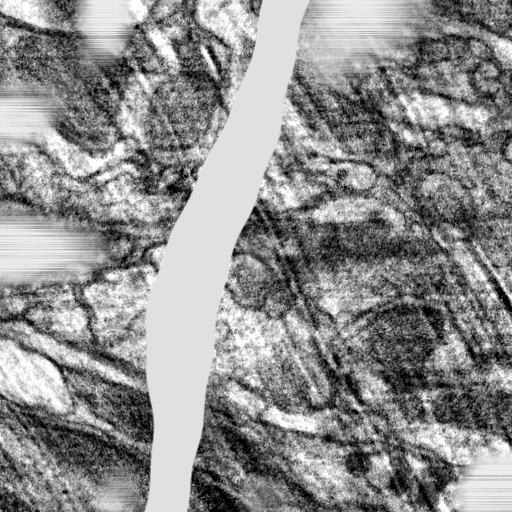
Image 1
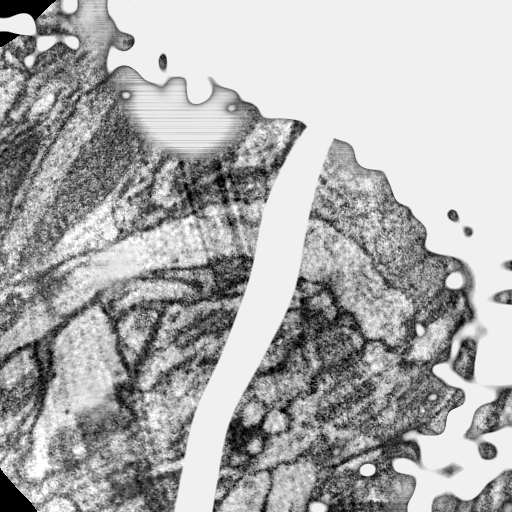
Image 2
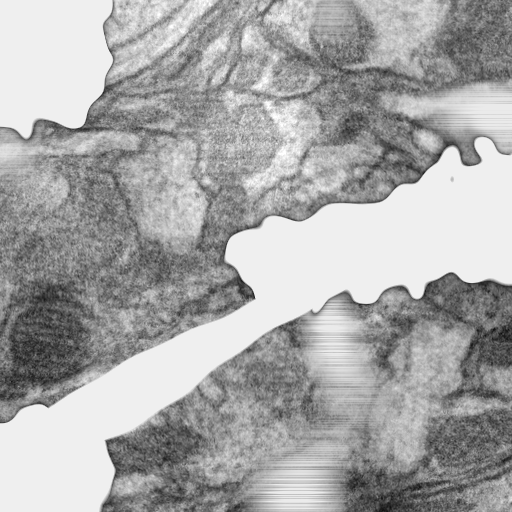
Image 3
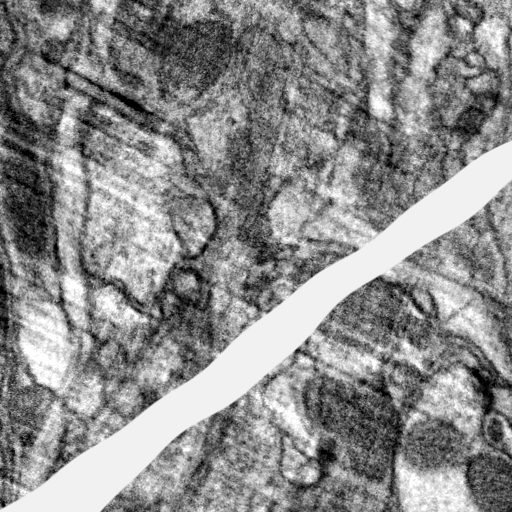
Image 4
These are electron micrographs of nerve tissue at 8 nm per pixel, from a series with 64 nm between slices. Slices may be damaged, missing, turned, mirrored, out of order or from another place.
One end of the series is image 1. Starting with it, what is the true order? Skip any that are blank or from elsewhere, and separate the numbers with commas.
1, 4, 3, 2

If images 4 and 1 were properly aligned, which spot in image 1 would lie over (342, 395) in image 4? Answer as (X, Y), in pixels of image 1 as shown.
(95, 101)

